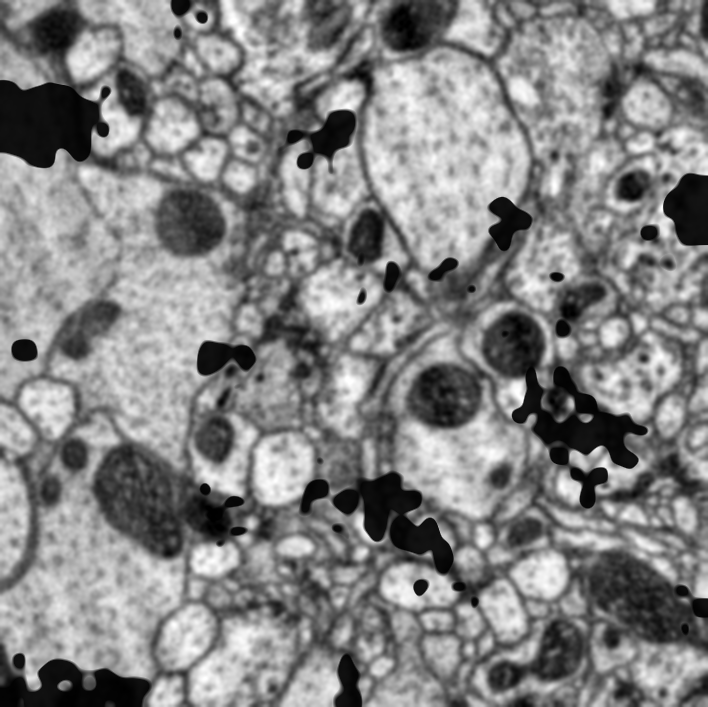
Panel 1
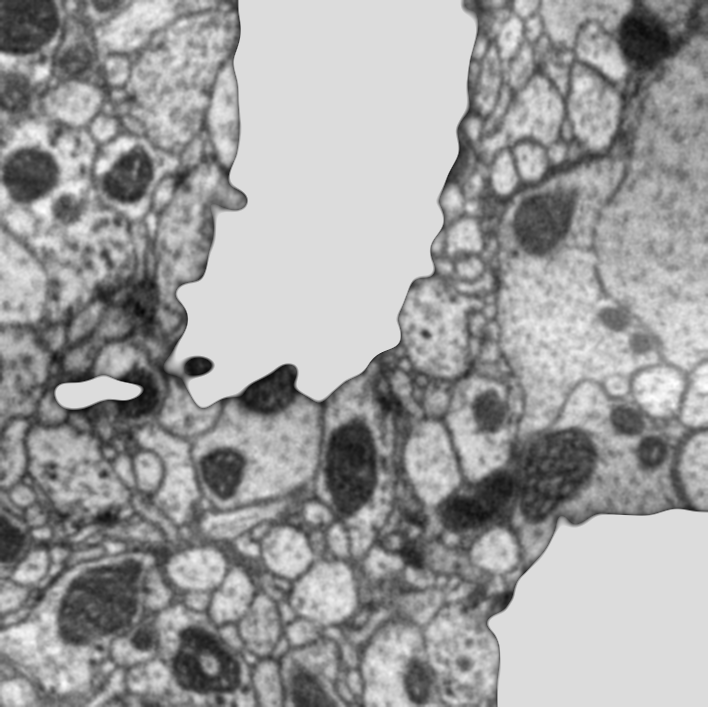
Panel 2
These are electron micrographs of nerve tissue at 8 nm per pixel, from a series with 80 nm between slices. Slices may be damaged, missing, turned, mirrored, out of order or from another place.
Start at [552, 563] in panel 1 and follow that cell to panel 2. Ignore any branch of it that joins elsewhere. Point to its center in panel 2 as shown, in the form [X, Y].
[201, 569]

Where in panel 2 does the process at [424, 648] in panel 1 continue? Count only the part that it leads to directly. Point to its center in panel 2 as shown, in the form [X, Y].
[268, 688]

